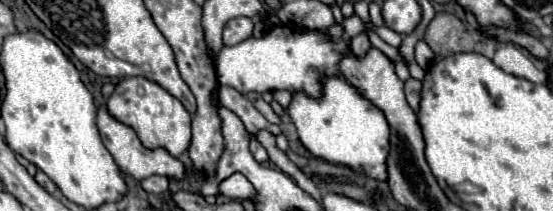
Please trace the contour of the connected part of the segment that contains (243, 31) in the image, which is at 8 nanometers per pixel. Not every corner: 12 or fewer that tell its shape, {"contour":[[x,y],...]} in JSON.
{"contour":[[235,17],[223,29],[223,43],[237,45],[253,33],[249,17]]}

